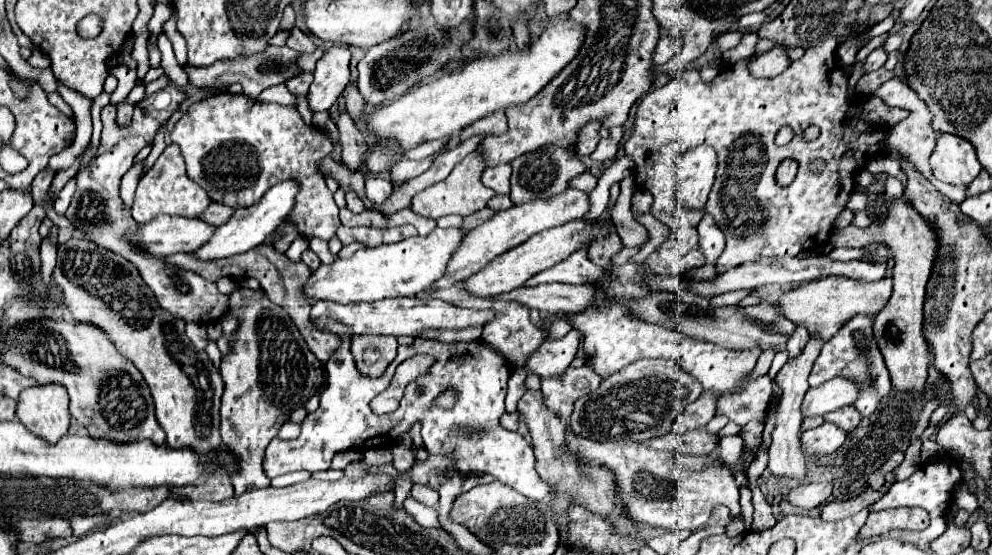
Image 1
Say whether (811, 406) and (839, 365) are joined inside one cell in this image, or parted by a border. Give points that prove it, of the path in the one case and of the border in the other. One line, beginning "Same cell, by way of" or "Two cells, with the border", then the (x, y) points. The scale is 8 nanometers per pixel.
Two cells, with the border (809, 388), (820, 387), (820, 385), (823, 385), (830, 379), (840, 377), (851, 379), (857, 385), (858, 388), (858, 394), (853, 405)

